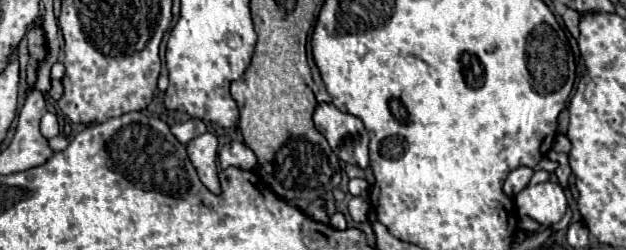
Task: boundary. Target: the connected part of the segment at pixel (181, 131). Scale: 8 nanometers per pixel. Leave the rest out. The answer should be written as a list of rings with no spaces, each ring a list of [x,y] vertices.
[[[191,118],[191,120],[185,120],[185,122],[179,122],[179,124],[173,124],[171,126],[171,132],[177,140],[181,140],[181,144],[187,144],[189,140],[205,134],[205,124],[203,120],[197,120],[197,118]]]

